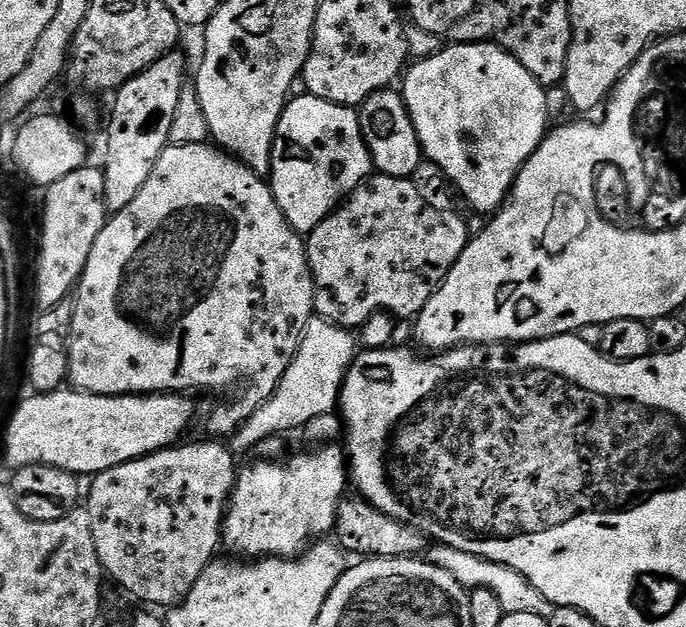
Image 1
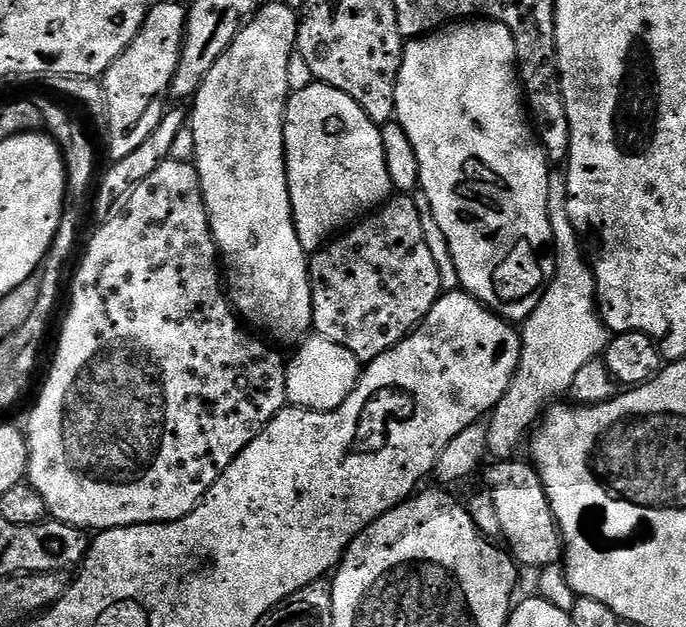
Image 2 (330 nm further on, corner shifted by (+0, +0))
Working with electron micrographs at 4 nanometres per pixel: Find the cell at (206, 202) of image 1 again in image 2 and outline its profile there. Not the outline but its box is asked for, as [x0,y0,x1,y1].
[26,158,288,533]

